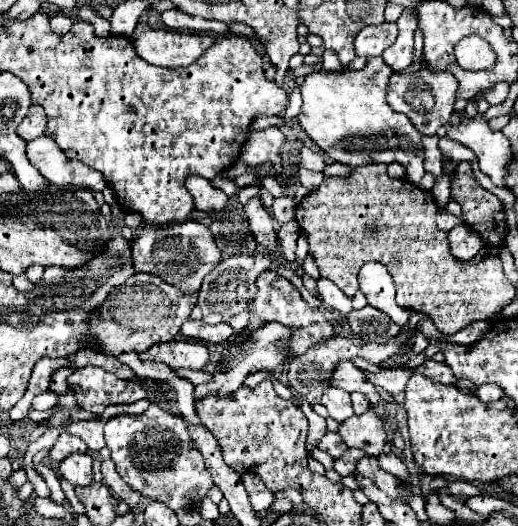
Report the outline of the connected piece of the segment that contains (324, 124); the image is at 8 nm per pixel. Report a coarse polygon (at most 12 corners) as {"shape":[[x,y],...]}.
{"shape":[[392,69],[310,73],[298,123],[338,163],[400,163],[422,137],[386,103]]}

